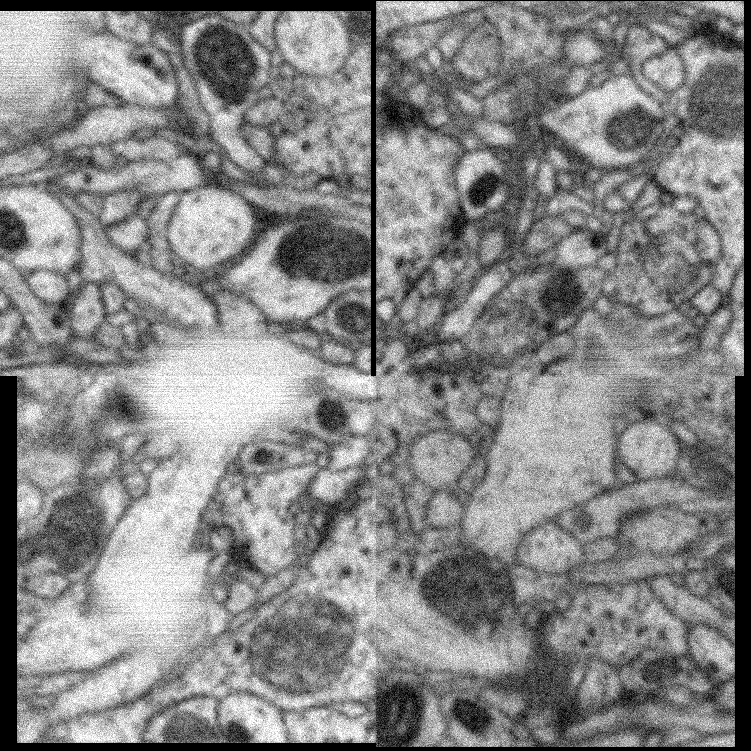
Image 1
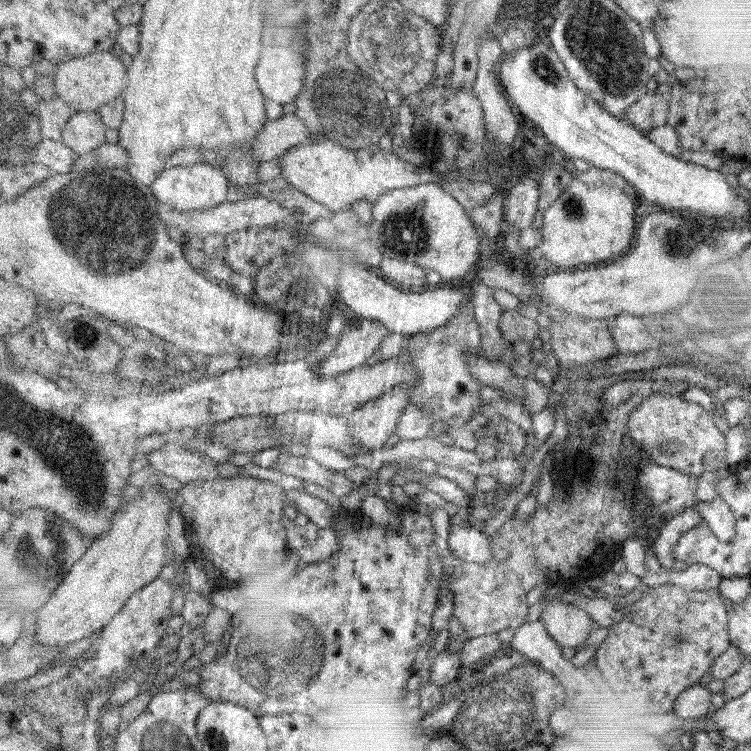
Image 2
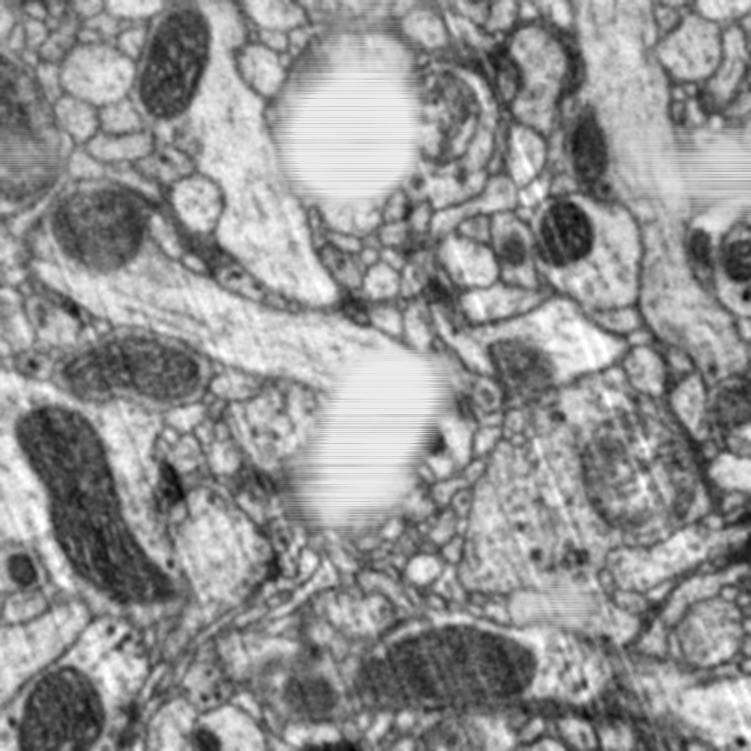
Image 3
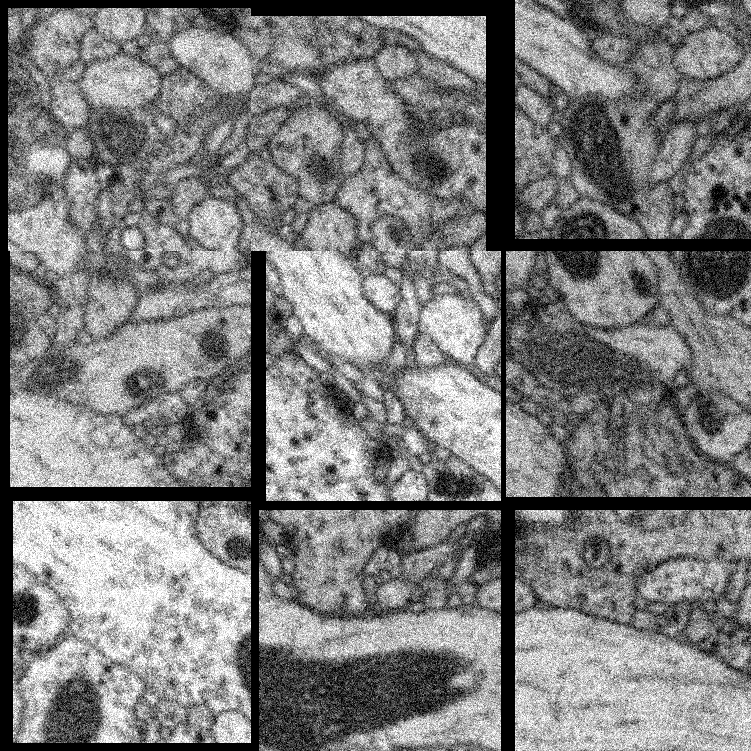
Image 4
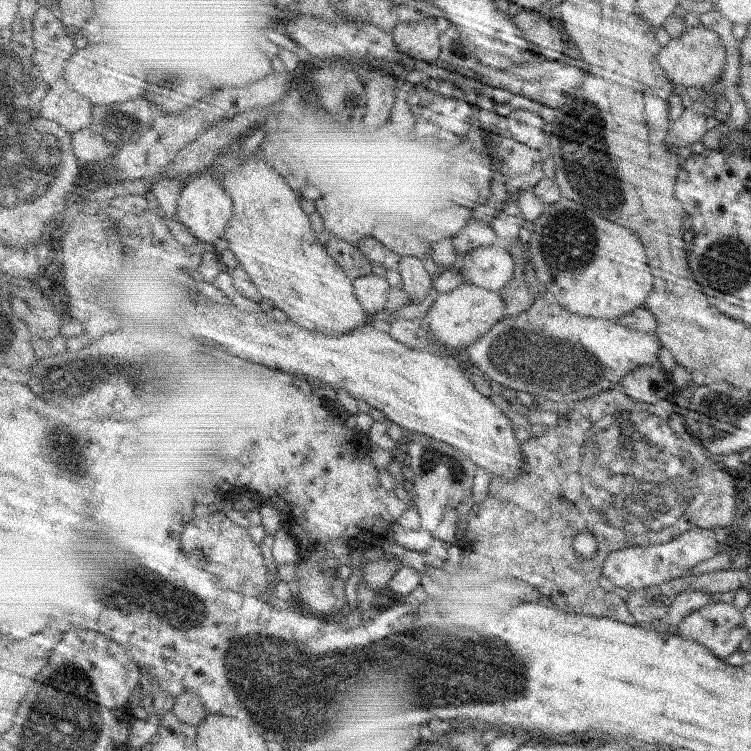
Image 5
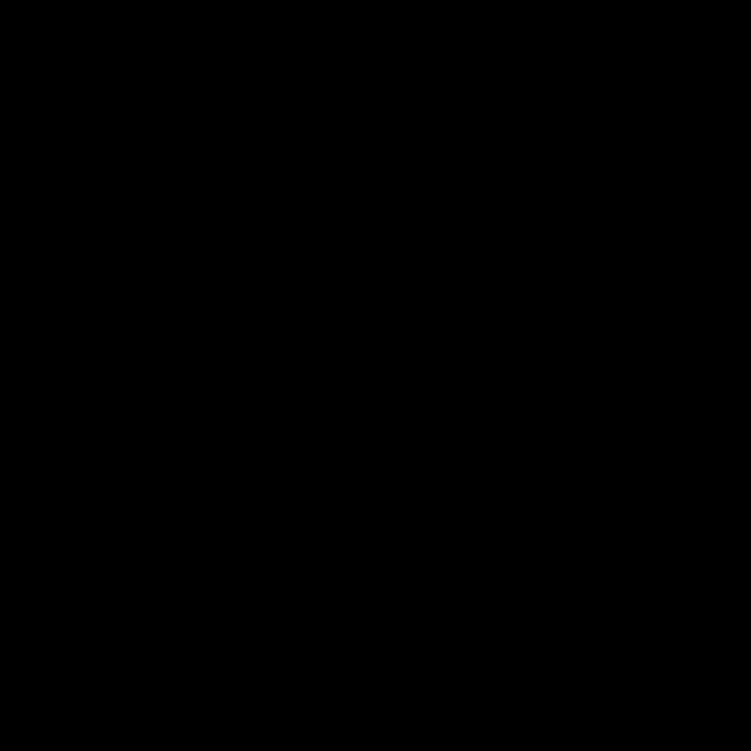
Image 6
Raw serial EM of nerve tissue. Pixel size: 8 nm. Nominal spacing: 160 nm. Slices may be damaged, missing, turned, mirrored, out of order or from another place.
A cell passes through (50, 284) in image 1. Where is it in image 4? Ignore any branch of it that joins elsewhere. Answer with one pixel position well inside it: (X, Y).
(381, 290)

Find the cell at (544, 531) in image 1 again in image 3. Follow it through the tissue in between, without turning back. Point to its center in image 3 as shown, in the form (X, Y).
(199, 202)

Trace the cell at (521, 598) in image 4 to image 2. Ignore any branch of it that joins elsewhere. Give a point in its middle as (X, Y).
(573, 627)

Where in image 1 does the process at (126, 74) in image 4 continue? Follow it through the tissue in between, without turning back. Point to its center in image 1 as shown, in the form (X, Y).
(441, 459)

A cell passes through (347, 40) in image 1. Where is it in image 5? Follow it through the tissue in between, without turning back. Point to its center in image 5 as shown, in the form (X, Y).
(700, 59)

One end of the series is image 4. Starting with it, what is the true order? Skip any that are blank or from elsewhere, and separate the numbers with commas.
4, 5, 3, 2, 1

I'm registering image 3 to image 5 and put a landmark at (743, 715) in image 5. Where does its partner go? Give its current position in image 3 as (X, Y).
(743, 715)

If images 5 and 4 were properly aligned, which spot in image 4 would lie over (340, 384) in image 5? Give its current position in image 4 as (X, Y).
(355, 385)

